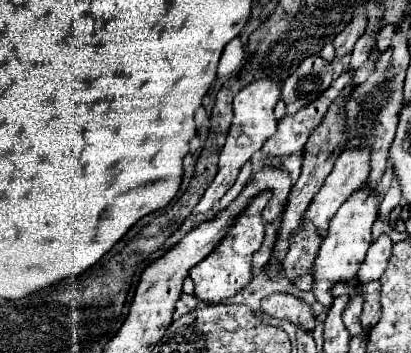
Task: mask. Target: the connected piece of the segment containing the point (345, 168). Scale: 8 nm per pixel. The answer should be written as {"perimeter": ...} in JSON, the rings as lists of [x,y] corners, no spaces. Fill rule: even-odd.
{"perimeter":[[[345,149],[327,175],[321,191],[307,207],[305,219],[313,221],[319,235],[325,237],[327,225],[337,209],[357,191],[369,175],[369,149]]]}

